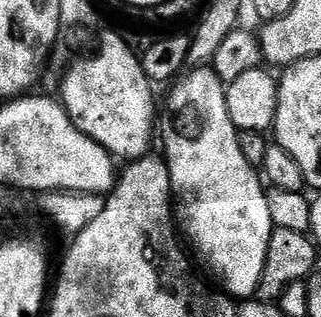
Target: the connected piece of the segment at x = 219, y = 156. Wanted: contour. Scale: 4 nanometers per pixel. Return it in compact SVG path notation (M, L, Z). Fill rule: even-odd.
M191 68L173 82L174 90L166 101L166 118L160 121L160 137L166 144L164 160L170 169L170 191L176 202L176 221L181 232L194 244L202 261L218 276L223 290L235 299L250 299L258 284L268 255L268 243L275 228L268 215L264 181L241 153L239 130L228 115L226 85L213 68Z

